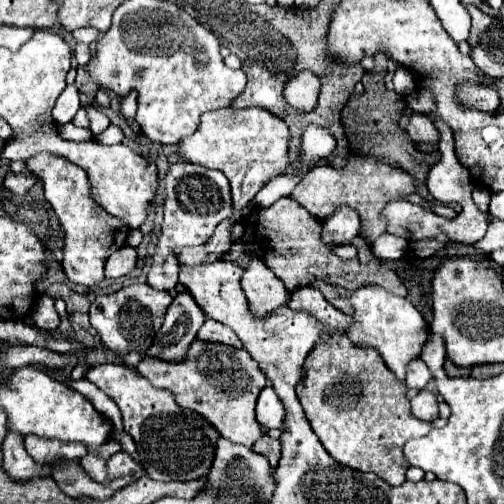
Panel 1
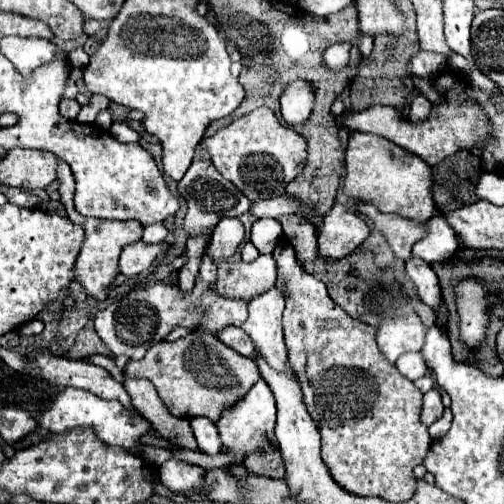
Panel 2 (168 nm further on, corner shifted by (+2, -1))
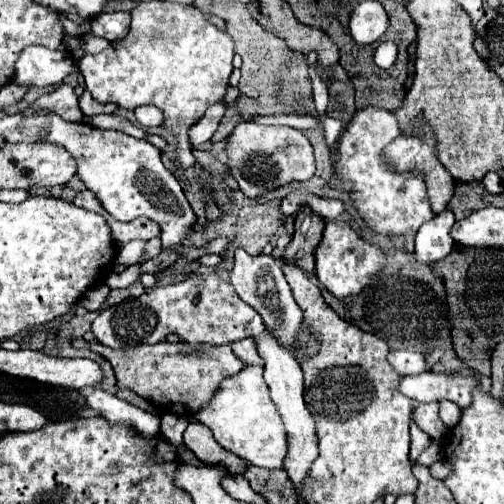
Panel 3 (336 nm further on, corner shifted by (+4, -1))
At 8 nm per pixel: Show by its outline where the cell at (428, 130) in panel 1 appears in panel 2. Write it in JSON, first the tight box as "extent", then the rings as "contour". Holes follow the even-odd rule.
{"extent":[410,95,432,123],"contour":[[[418,95],[410,105],[410,121],[412,123],[424,123],[428,119],[430,111],[432,111],[432,103],[424,95]]]}

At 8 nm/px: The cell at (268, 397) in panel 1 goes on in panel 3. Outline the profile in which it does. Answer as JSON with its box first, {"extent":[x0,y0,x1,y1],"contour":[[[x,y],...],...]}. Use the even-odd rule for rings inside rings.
{"extent":[194,365,286,469],"contour":[[[246,365],[240,373],[224,379],[216,393],[212,395],[210,403],[200,407],[194,417],[210,427],[214,439],[230,453],[238,455],[240,459],[248,461],[256,467],[266,469],[280,469],[286,457],[286,433],[282,419],[276,415],[274,403],[270,399],[268,385],[262,377],[262,367]]]}

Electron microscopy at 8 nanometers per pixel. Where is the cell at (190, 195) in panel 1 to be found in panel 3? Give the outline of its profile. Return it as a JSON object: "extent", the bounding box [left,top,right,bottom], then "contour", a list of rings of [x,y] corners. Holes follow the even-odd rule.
{"extent":[92,269,264,349],"contour":[[[210,269],[206,275],[188,277],[168,287],[156,287],[138,299],[126,299],[100,311],[92,323],[94,337],[102,345],[116,349],[138,347],[142,343],[152,345],[164,341],[168,335],[178,335],[188,343],[230,345],[246,337],[258,337],[264,329],[258,311],[248,307],[248,303],[228,287],[226,269]]]}

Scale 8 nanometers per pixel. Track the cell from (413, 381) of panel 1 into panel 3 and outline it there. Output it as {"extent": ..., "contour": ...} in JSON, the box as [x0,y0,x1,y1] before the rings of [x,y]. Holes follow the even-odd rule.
{"extent":[388,351,426,375],"contour":[[[390,351],[388,363],[396,369],[398,375],[416,375],[420,371],[426,371],[424,355],[412,353],[412,351]]]}

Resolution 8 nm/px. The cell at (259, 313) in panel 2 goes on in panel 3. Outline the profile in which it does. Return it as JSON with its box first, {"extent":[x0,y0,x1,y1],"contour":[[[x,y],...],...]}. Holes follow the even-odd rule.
{"extent":[258,331,318,491],"contour":[[[264,331],[258,339],[258,351],[264,359],[264,379],[270,387],[270,397],[276,403],[276,411],[284,421],[286,429],[286,439],[288,439],[288,453],[284,457],[284,469],[288,473],[288,479],[292,481],[294,489],[298,491],[304,477],[308,475],[312,463],[318,457],[318,439],[316,439],[316,425],[312,421],[310,411],[306,409],[304,403],[304,381],[302,381],[302,369],[298,361],[272,339],[270,331]]]}

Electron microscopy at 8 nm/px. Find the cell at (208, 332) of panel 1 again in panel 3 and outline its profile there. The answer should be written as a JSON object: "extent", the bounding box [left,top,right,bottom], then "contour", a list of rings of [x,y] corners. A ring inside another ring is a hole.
{"extent":[230,337,262,365],"contour":[[[248,337],[248,339],[242,339],[242,341],[236,341],[230,345],[232,351],[236,353],[238,359],[242,359],[246,365],[262,365],[262,357],[258,355],[258,349],[256,349],[256,339]]]}

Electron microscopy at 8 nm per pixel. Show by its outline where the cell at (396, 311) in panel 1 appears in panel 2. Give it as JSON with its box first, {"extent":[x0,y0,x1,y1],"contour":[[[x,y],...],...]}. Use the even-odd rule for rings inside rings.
{"extent":[376,311,426,363],"contour":[[[414,311],[400,317],[382,317],[376,327],[378,347],[390,363],[396,363],[396,359],[404,353],[420,351],[424,335],[426,327]]]}

